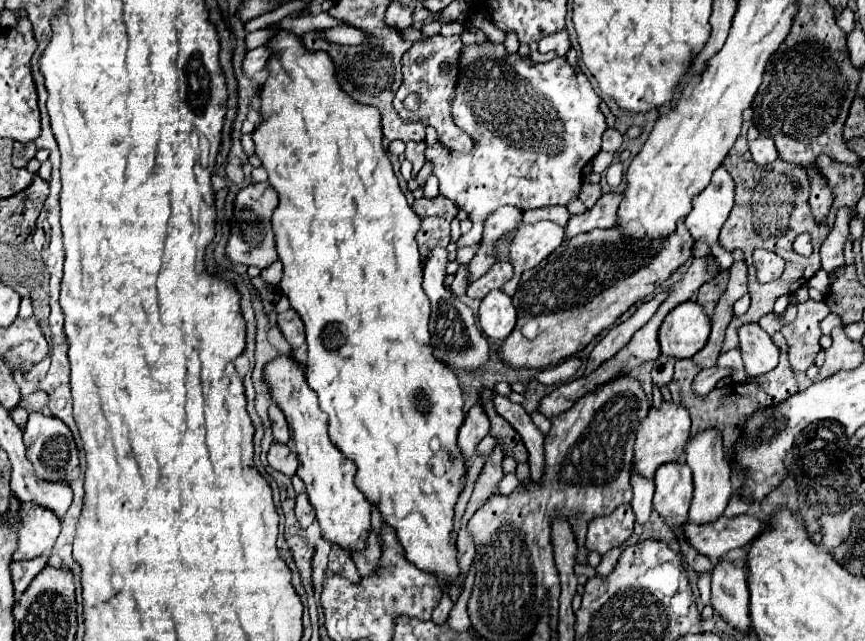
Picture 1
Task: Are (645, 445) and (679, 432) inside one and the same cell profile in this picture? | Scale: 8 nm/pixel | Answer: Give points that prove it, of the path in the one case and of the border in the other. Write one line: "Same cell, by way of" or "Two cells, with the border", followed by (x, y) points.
Same cell, by way of (665, 447)

